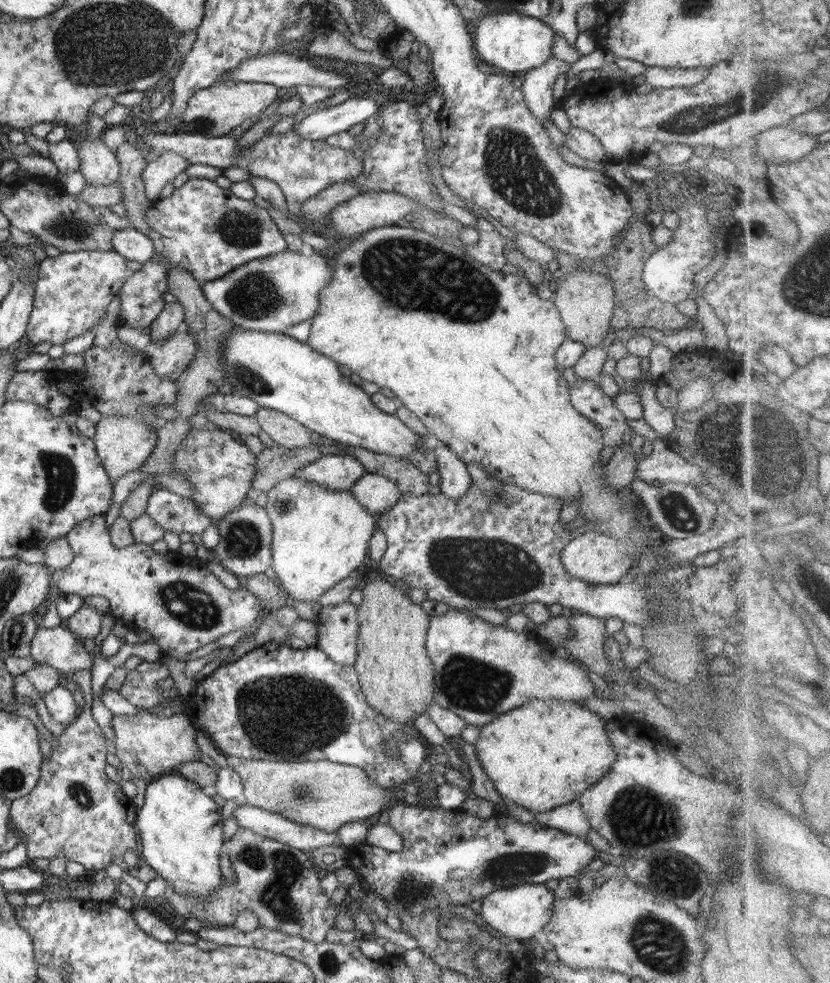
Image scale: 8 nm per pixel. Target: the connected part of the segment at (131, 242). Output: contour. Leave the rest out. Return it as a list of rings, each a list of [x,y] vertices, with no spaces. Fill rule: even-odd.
[[[134,227],[115,230],[111,239],[113,250],[119,252],[125,259],[144,264],[155,256],[156,250],[152,239]]]

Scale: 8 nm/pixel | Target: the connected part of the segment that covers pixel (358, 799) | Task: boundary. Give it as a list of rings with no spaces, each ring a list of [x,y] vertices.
[[[227,756],[227,767],[240,775],[245,802],[252,806],[281,814],[296,824],[313,826],[334,833],[344,824],[363,821],[392,806],[392,795],[398,788],[382,788],[356,766],[336,764],[329,760],[304,762],[276,762],[244,760]]]

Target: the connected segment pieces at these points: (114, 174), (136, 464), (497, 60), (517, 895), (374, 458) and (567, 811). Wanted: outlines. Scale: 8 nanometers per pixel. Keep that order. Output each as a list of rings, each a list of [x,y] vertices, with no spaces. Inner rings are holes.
[[[87,138],[78,145],[80,159],[79,171],[92,186],[108,186],[120,179],[118,157],[100,138]]]
[[[106,417],[96,424],[93,439],[96,455],[102,461],[102,465],[104,465],[112,482],[115,483],[126,473],[138,471],[143,467],[145,460],[154,452],[153,448],[158,440],[156,431],[157,429],[150,427],[148,423],[128,417]]]
[[[493,12],[484,18],[472,21],[474,32],[474,51],[483,63],[501,68],[506,72],[523,74],[531,68],[538,68],[547,61],[554,59],[552,46],[555,32],[545,22],[524,16],[517,12]]]
[[[523,883],[498,889],[482,899],[480,915],[488,925],[507,938],[527,942],[541,936],[544,925],[552,919],[555,896],[545,884]]]
[[[357,446],[352,450],[352,456],[364,465],[367,473],[388,478],[401,490],[402,493],[420,496],[428,493],[430,483],[428,475],[420,473],[416,465],[409,459],[402,459],[380,455]]]
[[[572,801],[550,810],[534,812],[534,818],[536,822],[544,826],[556,828],[574,836],[587,837],[591,830],[591,824],[588,824],[580,801]]]

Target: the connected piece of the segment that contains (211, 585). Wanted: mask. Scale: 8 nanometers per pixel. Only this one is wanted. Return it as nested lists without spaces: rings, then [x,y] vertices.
[[[105,514],[92,515],[76,524],[66,535],[66,541],[74,551],[74,560],[64,570],[56,570],[51,574],[51,582],[58,586],[63,594],[76,594],[82,598],[87,596],[103,596],[108,600],[111,613],[128,629],[146,630],[160,645],[163,654],[186,662],[186,654],[198,650],[218,637],[240,629],[253,629],[263,616],[265,608],[259,598],[244,585],[237,590],[230,590],[205,565],[201,557],[187,557],[177,551],[166,555],[156,553],[148,544],[135,543],[126,548],[114,548],[110,530],[107,529]]]

